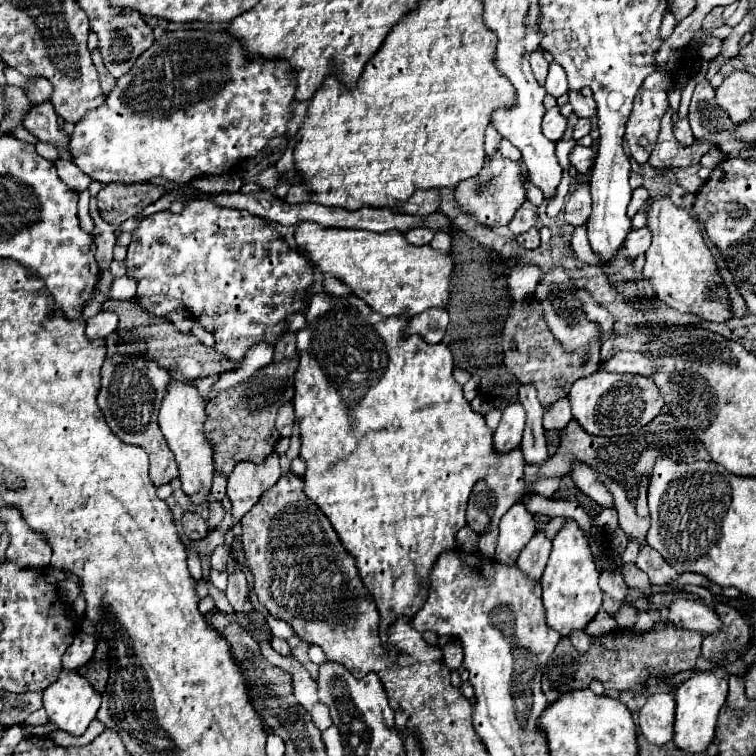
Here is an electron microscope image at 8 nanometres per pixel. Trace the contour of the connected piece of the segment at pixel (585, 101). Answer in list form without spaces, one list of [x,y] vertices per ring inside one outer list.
[[[569,89],[567,95],[569,95],[569,103],[573,105],[575,115],[587,117],[587,119],[597,115],[597,107],[595,107],[595,101],[591,97],[583,97],[579,91],[573,91],[573,89]]]

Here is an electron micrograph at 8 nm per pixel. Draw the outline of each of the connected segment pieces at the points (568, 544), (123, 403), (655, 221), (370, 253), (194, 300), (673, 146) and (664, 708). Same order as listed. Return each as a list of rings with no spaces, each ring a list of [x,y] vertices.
[[[569,519],[553,539],[553,551],[545,567],[545,573],[541,577],[545,623],[563,637],[569,637],[573,631],[583,631],[599,613],[603,603],[603,591],[599,589],[597,581],[599,581],[599,571],[589,551],[587,539],[583,537],[577,523]]]
[[[113,355],[105,359],[105,365],[101,369],[101,391],[97,397],[97,403],[105,413],[105,421],[111,427],[111,431],[123,443],[139,445],[145,449],[145,453],[149,455],[149,473],[157,487],[171,483],[179,475],[175,457],[167,447],[167,441],[159,431],[157,423],[161,399],[165,397],[167,387],[169,387],[169,373],[163,367],[159,367],[155,361],[143,357]]]
[[[657,197],[647,213],[647,227],[653,231],[653,243],[645,253],[643,279],[651,283],[655,297],[673,309],[697,315],[703,321],[729,321],[733,317],[731,299],[719,275],[715,257],[701,235],[699,221],[689,211],[673,205],[669,197]]]
[[[299,223],[295,241],[315,261],[321,273],[333,273],[383,317],[413,317],[431,307],[447,307],[453,273],[451,255],[431,249],[431,245],[413,247],[401,231],[373,233],[363,229],[325,229],[319,223]]]
[[[191,199],[181,215],[163,211],[143,219],[133,231],[125,265],[127,275],[137,279],[139,303],[149,313],[163,317],[179,307],[189,309],[193,317],[215,335],[215,349],[237,363],[243,361],[253,343],[275,343],[287,331],[287,315],[303,311],[307,305],[307,291],[313,283],[313,269],[307,259],[289,249],[267,221],[249,211],[237,211],[199,199]]]
[[[671,108],[661,120],[661,131],[657,149],[651,153],[651,167],[655,169],[673,169],[673,167],[691,167],[697,165],[699,159],[715,145],[705,145],[705,141],[695,141],[691,147],[683,147],[673,134]]]
[[[655,693],[639,711],[639,727],[653,745],[665,745],[673,737],[675,697],[671,693]]]

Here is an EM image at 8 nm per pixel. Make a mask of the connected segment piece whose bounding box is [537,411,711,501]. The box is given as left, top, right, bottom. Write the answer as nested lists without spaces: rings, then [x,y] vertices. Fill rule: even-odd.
[[[663,411],[659,413],[649,425],[645,425],[645,429],[641,429],[635,435],[625,435],[625,437],[593,437],[589,433],[585,433],[575,419],[569,421],[569,425],[561,431],[561,443],[557,453],[541,465],[537,477],[563,477],[573,469],[573,463],[585,463],[591,469],[597,469],[599,473],[607,475],[609,479],[613,479],[615,483],[625,483],[629,489],[629,501],[633,501],[637,497],[637,493],[633,493],[633,489],[637,489],[639,485],[639,477],[651,477],[653,473],[653,465],[659,457],[669,457],[673,461],[679,463],[695,463],[695,461],[711,461],[711,455],[707,453],[705,445],[701,443],[701,439],[697,439],[695,431],[679,427],[675,417],[671,417],[671,413]]]

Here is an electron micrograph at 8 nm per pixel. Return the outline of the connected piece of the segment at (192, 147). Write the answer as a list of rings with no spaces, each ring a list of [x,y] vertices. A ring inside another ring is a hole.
[[[173,31],[173,33],[163,33],[163,37],[159,41],[155,41],[151,45],[151,49],[147,49],[137,63],[133,65],[133,69],[117,79],[117,87],[107,95],[105,103],[99,109],[89,111],[85,117],[81,117],[81,121],[75,125],[75,131],[69,139],[69,153],[73,163],[85,173],[89,175],[93,181],[99,183],[139,183],[139,181],[151,181],[155,177],[165,177],[169,181],[175,183],[191,183],[193,179],[197,179],[199,175],[221,175],[229,169],[233,169],[239,161],[243,159],[251,159],[255,157],[269,139],[285,135],[287,131],[287,123],[291,119],[291,103],[295,101],[295,73],[289,69],[289,65],[285,61],[269,61],[269,59],[261,59],[261,57],[243,57],[245,51],[237,49],[237,45],[241,47],[241,43],[237,39],[233,39],[229,33],[221,31],[221,33],[207,33],[207,31]]]

